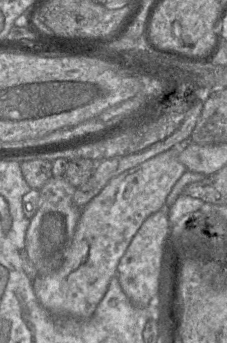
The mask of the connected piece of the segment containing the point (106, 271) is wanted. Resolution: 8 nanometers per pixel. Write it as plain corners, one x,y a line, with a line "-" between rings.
187,143
180,144
114,177
81,209
71,246
61,267
50,275
37,276
32,282
35,296
42,307
51,314
61,317
89,319
94,314
107,291
111,278
117,275
119,261
133,237
146,218
164,206
172,187
187,171
178,160
179,153

